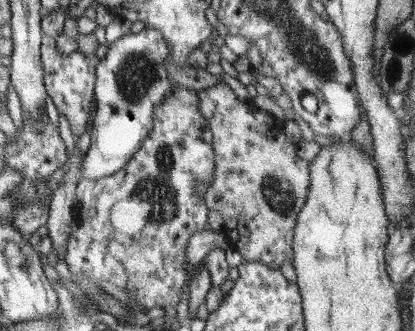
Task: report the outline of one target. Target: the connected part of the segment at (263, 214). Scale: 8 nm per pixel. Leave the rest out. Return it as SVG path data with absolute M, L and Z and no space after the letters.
M219 83L203 92L200 96L200 110L206 116L208 126L213 135L215 158L215 173L213 183L208 188L204 198L206 206L217 210L223 217L223 235L229 243L240 252L245 261L257 261L275 269L281 268L285 262L293 264L294 236L298 224L298 215L306 205L310 189L309 168L307 160L301 160L299 168L299 154L295 143L287 138L283 142L283 126L281 120L269 118L251 105L251 101L243 101L239 94L235 94L235 86Z

